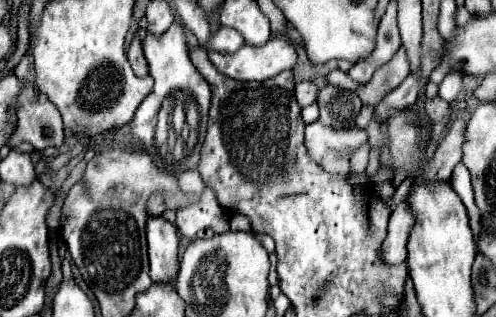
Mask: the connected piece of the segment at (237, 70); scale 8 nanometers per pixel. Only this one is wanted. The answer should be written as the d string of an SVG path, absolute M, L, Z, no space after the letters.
M272 38L264 46L244 44L234 56L208 52L208 58L228 78L238 82L262 82L294 68L296 46L288 38Z

